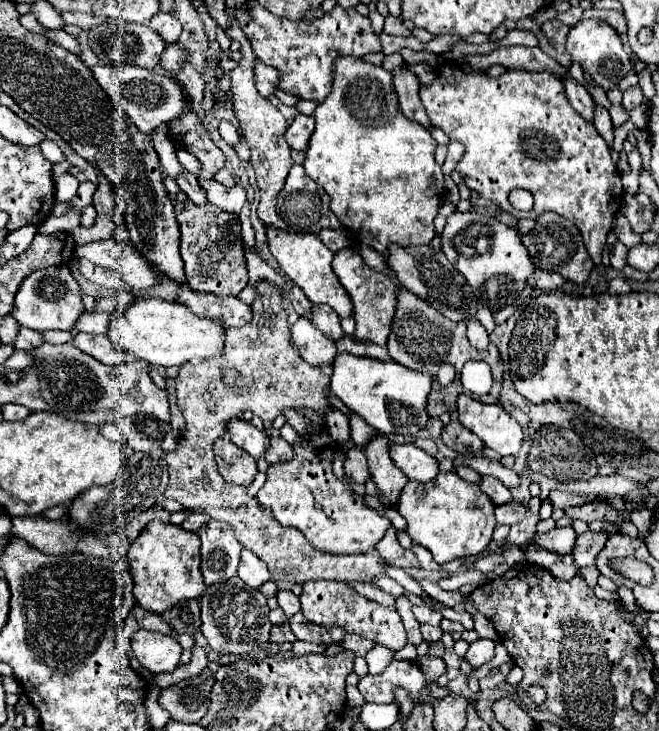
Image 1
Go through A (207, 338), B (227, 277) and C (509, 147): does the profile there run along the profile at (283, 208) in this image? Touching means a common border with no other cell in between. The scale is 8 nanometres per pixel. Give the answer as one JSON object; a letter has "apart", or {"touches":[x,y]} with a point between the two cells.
{"A":"apart","B":"apart","C":"apart"}

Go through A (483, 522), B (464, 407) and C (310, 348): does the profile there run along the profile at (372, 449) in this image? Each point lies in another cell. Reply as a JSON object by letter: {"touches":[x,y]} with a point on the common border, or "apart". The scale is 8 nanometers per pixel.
{"A":{"touches":[400,492]},"B":"apart","C":"apart"}

